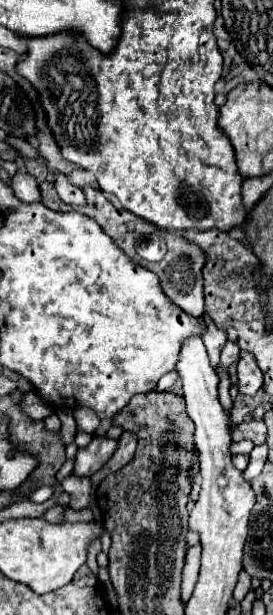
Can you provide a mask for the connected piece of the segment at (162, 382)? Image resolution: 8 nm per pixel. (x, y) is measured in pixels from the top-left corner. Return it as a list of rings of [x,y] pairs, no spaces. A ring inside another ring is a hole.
[[[173,370],[172,372],[169,372],[168,374],[165,374],[164,376],[162,376],[162,378],[160,378],[155,390],[157,392],[167,391],[175,384],[178,378],[179,378],[179,375],[175,370]]]

